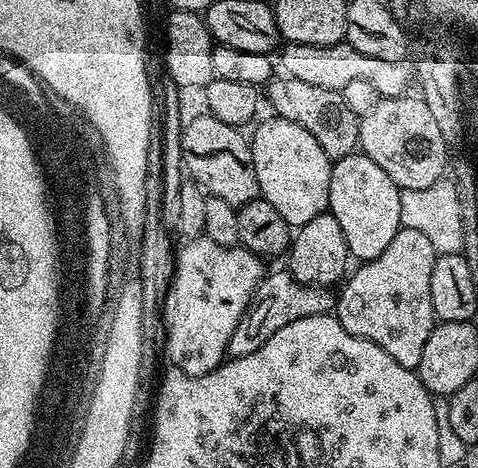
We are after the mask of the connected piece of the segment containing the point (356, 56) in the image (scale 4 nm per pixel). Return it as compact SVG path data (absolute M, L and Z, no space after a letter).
M344 41L335 45L299 45L298 43L291 43L282 46L280 51L281 63L285 66L284 74L288 78L295 81L304 81L307 84L315 85L322 89L331 89L332 91L341 91L343 85L348 85L351 81L371 81L371 85L375 85L375 89L381 96L386 99L395 99L410 90L409 83L415 77L414 66L411 67L405 59L379 61L379 57L367 57L363 53L359 53L359 49L355 49L350 43Z

